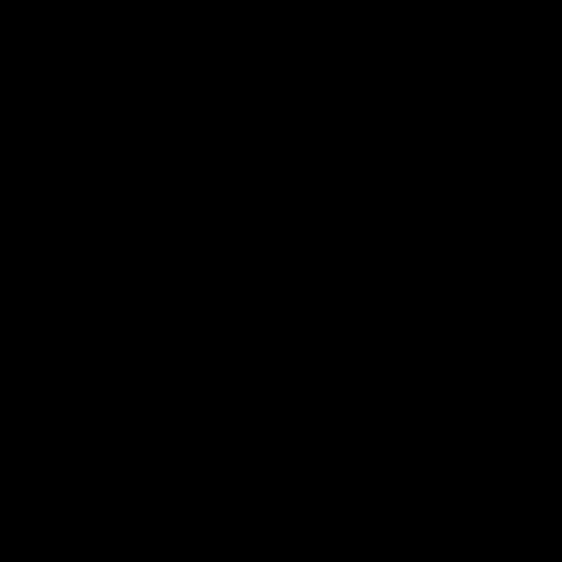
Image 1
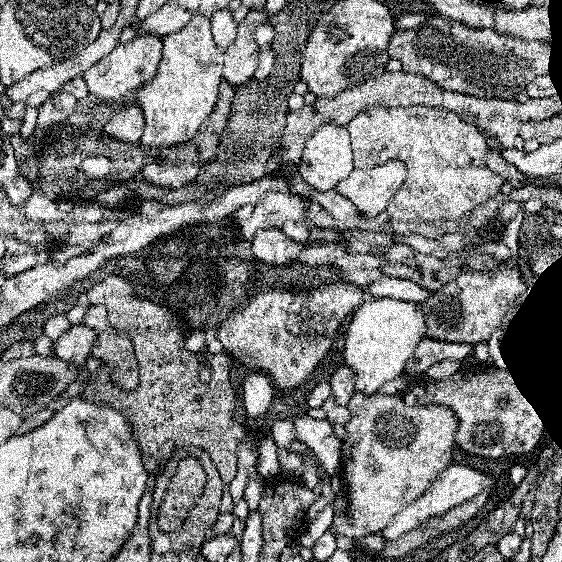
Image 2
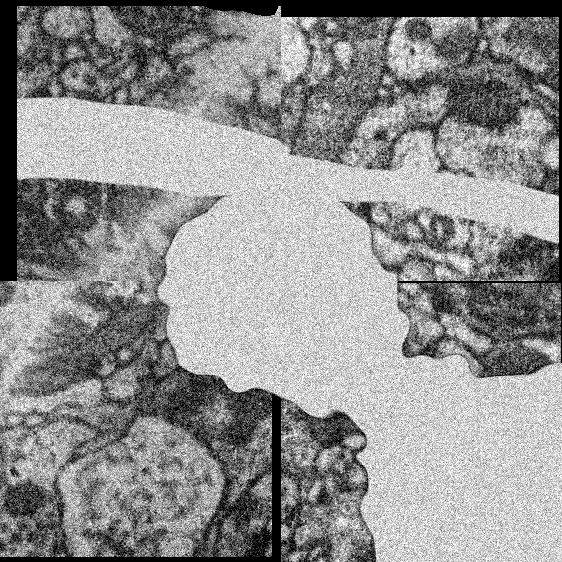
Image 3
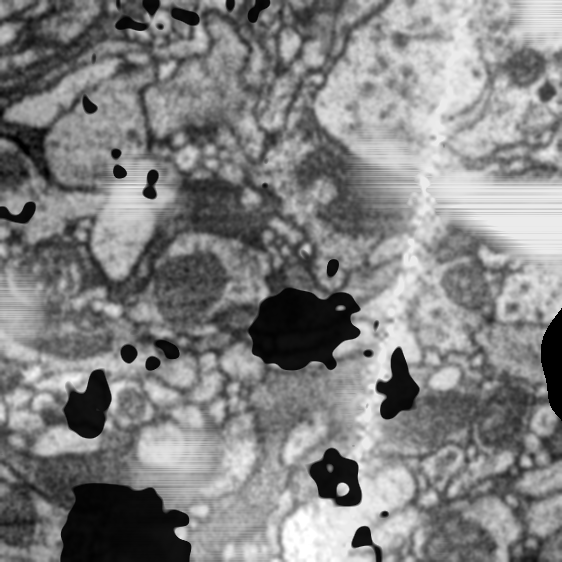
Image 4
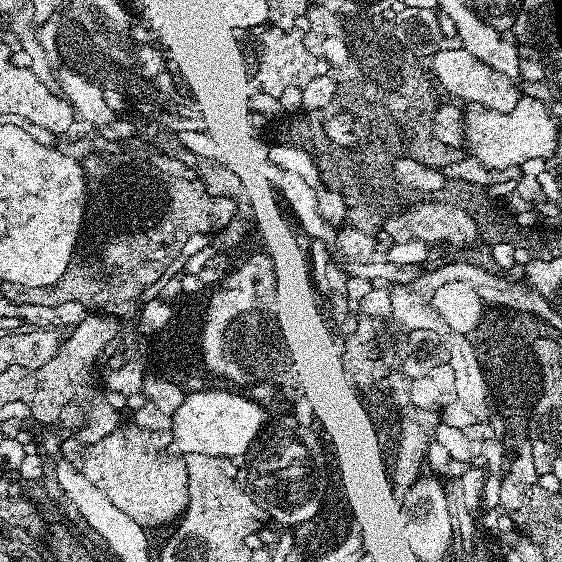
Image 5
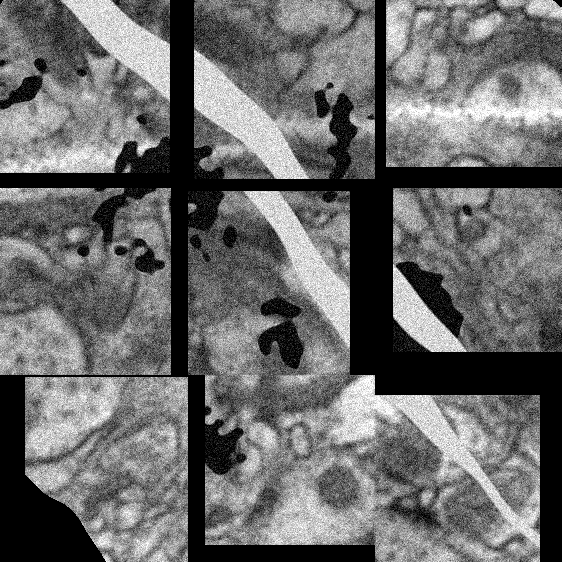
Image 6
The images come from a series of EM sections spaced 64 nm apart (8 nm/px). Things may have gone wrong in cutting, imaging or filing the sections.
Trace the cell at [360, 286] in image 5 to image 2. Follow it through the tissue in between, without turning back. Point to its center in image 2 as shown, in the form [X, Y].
[297, 231]

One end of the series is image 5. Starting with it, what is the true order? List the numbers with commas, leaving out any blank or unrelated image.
5, 4, 3, 6, 2

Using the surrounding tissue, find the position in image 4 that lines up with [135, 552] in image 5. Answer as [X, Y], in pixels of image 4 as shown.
[30, 112]

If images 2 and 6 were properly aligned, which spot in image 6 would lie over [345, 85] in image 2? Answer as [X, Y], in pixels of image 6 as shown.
[515, 130]

